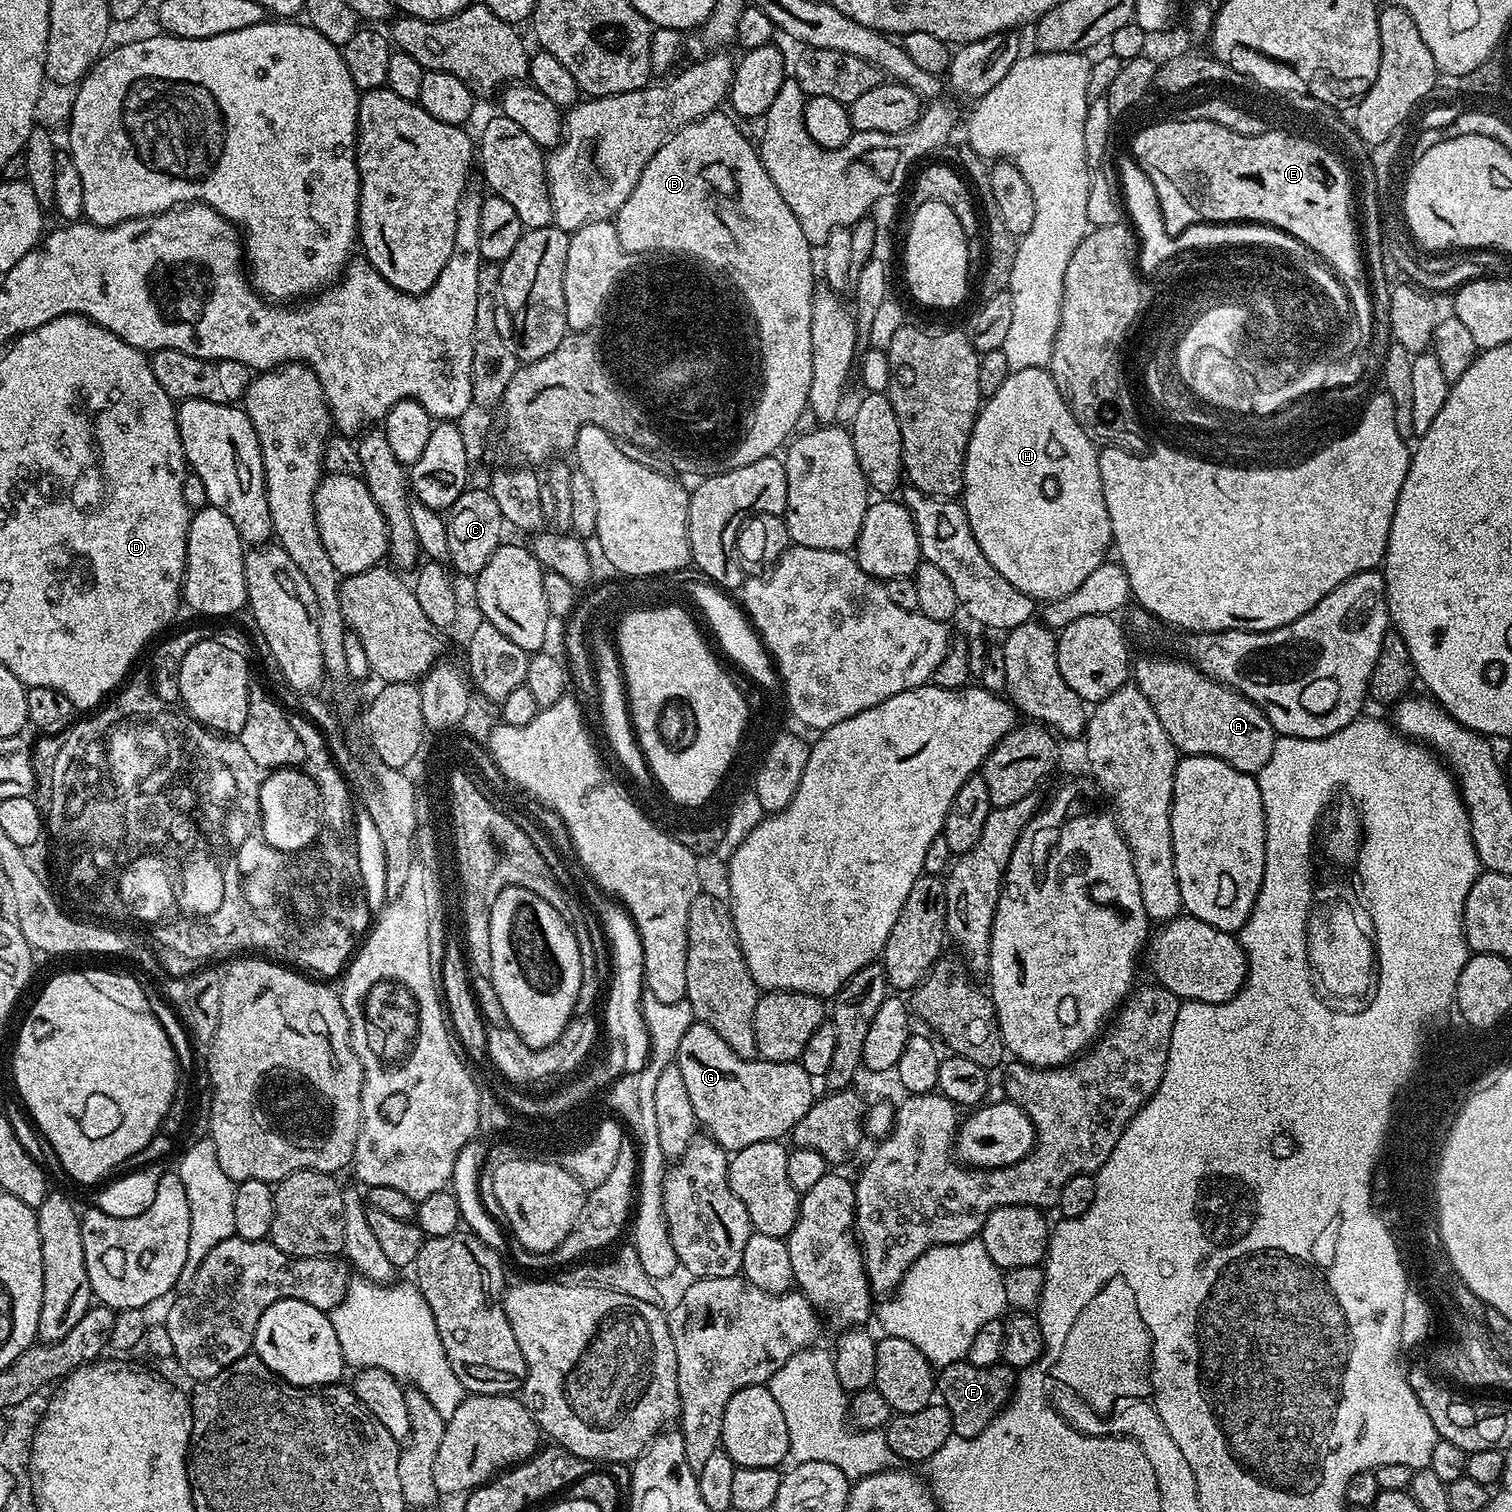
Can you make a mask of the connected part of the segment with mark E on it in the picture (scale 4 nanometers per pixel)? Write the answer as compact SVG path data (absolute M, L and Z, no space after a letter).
M1190 121L1181 126L1152 128L1150 134L1146 134L1136 141L1135 153L1140 169L1150 178L1150 182L1158 194L1161 212L1168 218L1172 218L1175 212L1180 215L1173 224L1171 221L1170 228L1173 233L1183 232L1188 225L1201 222L1255 222L1257 225L1269 225L1294 237L1298 242L1302 242L1310 251L1316 252L1325 264L1332 268L1333 273L1344 276L1342 282L1346 284L1348 289L1352 289L1350 298L1357 306L1366 303L1364 301L1368 298L1368 280L1364 277L1364 260L1360 257L1362 245L1352 241L1352 224L1348 224L1348 184L1344 184L1344 171L1341 168L1336 168L1336 160L1332 160L1332 156L1327 156L1325 152L1320 152L1320 148L1312 148L1312 144L1304 144L1304 140L1288 140L1288 136L1283 136L1280 133L1257 136L1237 133L1231 136L1231 134L1224 132L1224 128L1201 126L1198 121Z

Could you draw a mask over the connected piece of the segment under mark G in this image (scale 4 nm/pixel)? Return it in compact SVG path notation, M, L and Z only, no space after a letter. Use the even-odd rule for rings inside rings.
M699 1022L686 1030L674 1064L686 1082L697 1125L729 1154L754 1146L754 1142L787 1137L814 1103L813 1077L806 1074L800 1063L775 1064L759 1058L742 1058L710 1026Z

